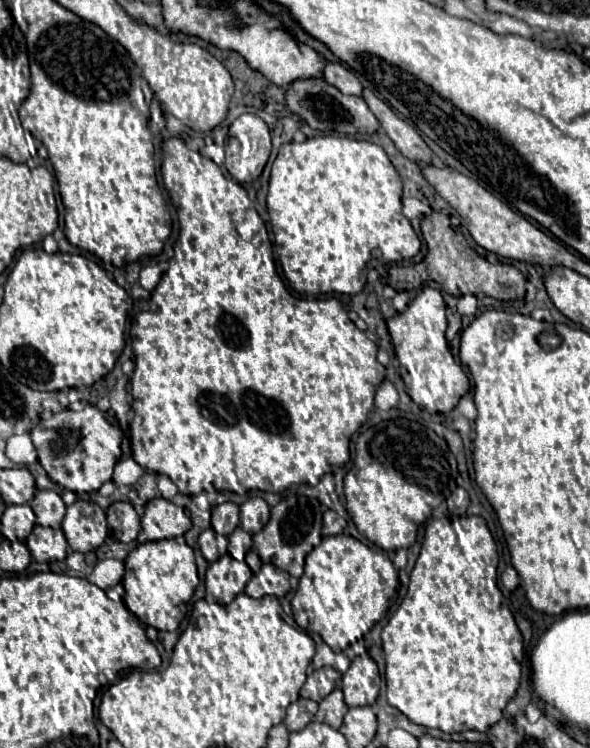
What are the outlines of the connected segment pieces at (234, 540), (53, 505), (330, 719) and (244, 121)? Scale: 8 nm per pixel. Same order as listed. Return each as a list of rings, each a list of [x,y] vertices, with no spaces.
[[[237,528],[231,536],[229,536],[229,554],[235,558],[235,560],[245,560],[245,554],[247,550],[251,548],[253,540],[251,540],[251,534],[247,534],[245,530]]]
[[[39,490],[35,498],[29,502],[31,510],[37,516],[37,524],[49,528],[61,528],[65,516],[65,502],[53,490]]]
[[[335,688],[327,698],[319,702],[319,710],[315,714],[317,722],[325,722],[333,728],[339,728],[343,724],[343,716],[347,714],[347,704],[343,700],[341,688]]]
[[[241,114],[225,138],[225,168],[245,184],[255,182],[267,164],[272,138],[267,124],[257,114]]]

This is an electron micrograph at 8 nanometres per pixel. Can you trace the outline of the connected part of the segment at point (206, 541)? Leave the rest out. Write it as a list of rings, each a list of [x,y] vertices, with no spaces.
[[[209,528],[199,536],[199,546],[201,546],[201,552],[203,552],[205,560],[215,562],[221,554],[227,552],[227,538],[217,536],[217,532]]]

